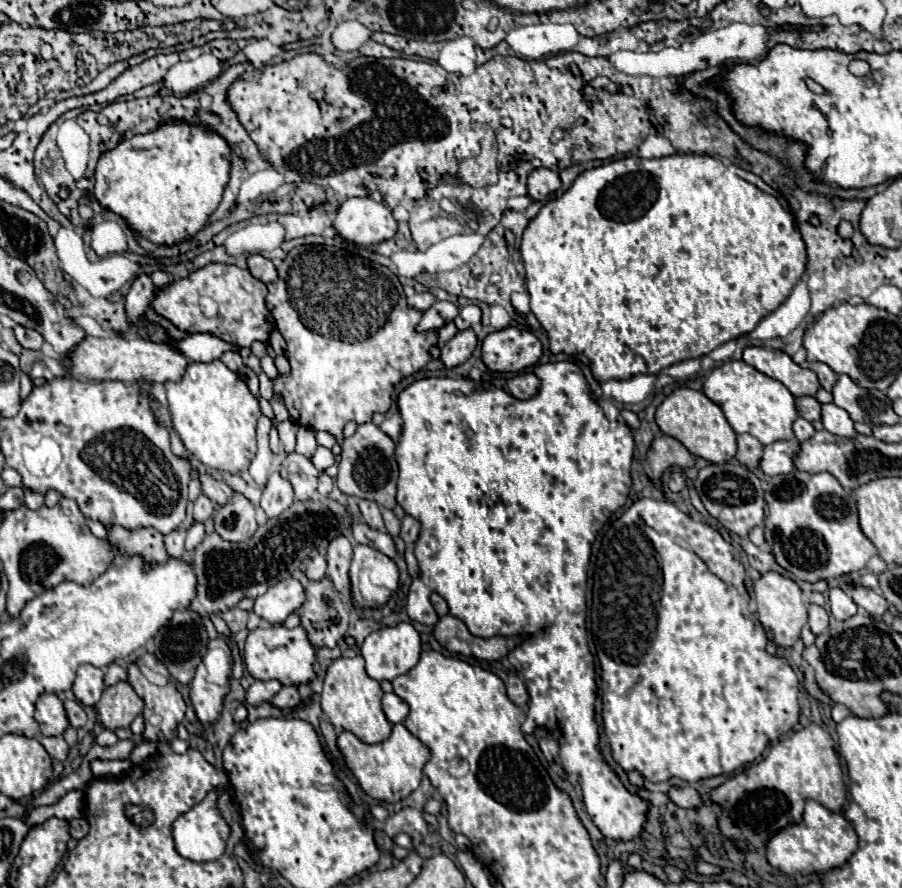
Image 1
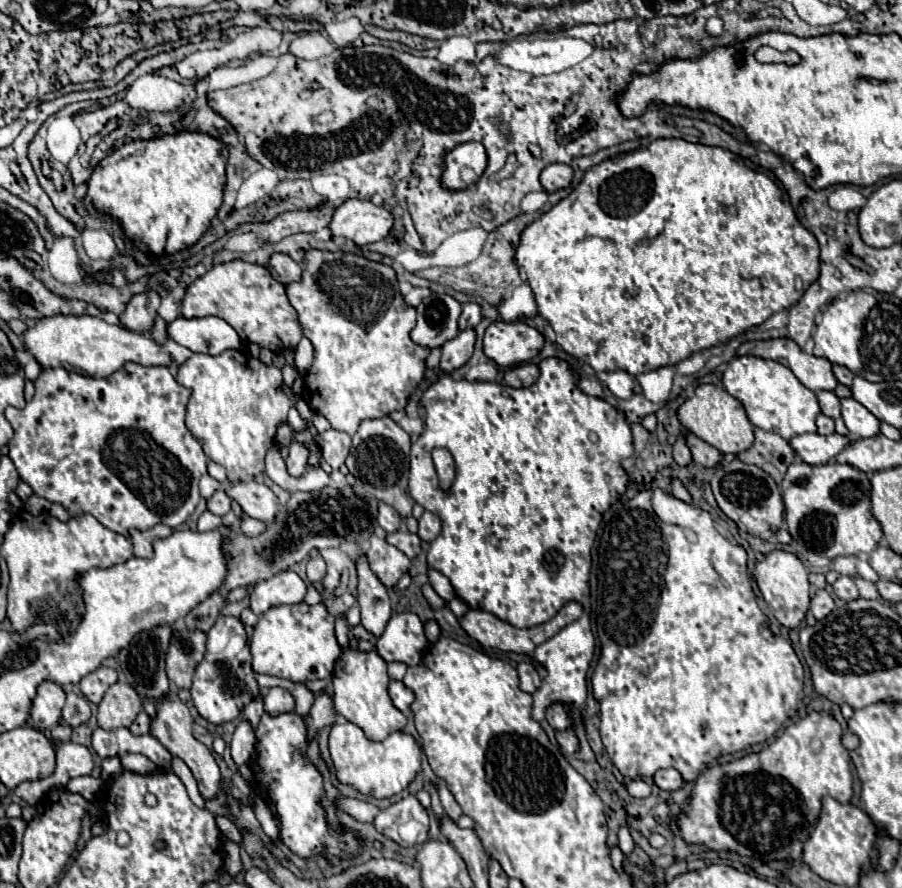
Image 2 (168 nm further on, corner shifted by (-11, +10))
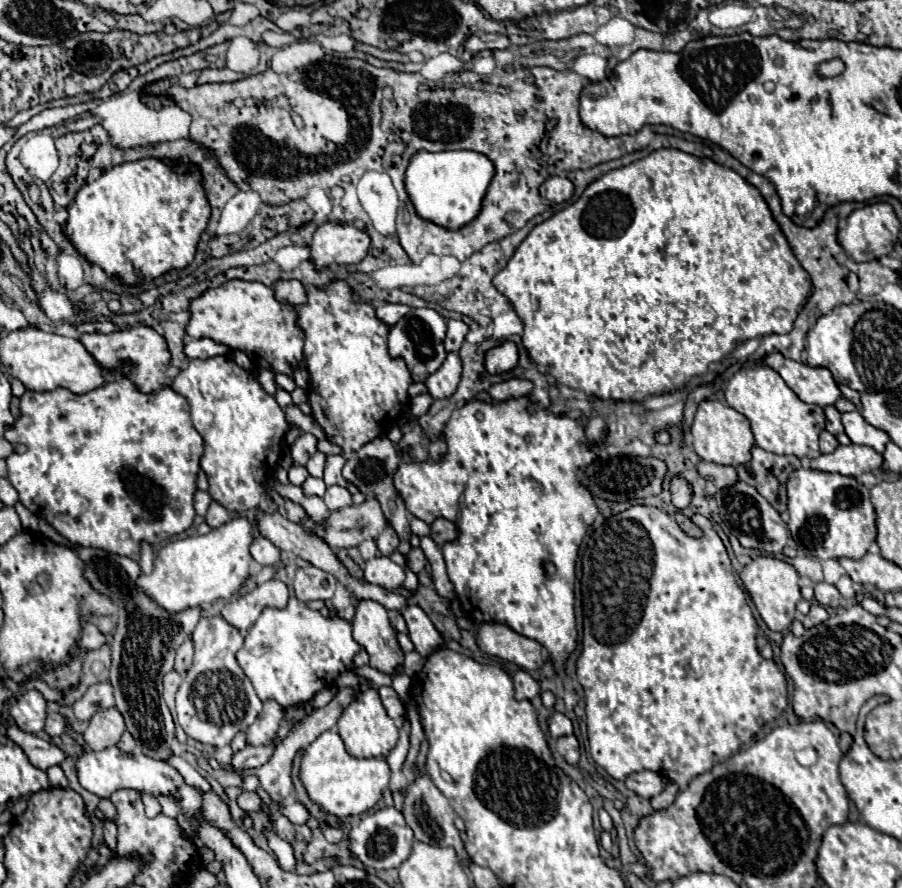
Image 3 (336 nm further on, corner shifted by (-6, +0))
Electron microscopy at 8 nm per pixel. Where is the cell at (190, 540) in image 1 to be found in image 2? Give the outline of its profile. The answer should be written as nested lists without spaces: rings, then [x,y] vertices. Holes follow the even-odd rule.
[[[205,510],[199,516],[199,520],[197,520],[197,530],[199,532],[211,532],[211,530],[217,530],[219,526],[221,526],[221,518],[215,516],[215,514],[211,514],[209,510]]]

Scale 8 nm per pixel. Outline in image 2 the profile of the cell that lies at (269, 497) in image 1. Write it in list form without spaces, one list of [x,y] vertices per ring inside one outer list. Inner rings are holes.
[[[291,442],[291,446],[289,446],[289,456],[287,456],[287,460],[285,460],[289,476],[299,478],[299,476],[305,474],[305,470],[307,470],[307,454],[309,454],[307,444]]]

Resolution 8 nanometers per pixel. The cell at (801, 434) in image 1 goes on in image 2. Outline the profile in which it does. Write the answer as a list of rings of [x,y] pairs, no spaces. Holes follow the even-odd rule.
[[[819,414],[817,416],[817,434],[833,434],[833,432],[835,432],[833,420],[825,414]]]

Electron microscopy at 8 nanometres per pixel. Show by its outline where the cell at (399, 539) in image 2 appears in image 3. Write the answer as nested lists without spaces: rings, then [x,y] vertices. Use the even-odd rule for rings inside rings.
[[[412,548],[410,556],[408,556],[408,568],[412,568],[414,572],[422,572],[422,568],[428,564],[422,548]]]

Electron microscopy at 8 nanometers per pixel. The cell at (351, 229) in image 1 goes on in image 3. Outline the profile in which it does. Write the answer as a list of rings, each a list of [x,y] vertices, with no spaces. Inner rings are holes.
[[[326,222],[322,224],[310,242],[310,260],[316,270],[322,270],[330,266],[332,262],[336,264],[358,264],[366,254],[368,254],[370,238],[366,236],[364,230],[356,230],[352,224],[340,224],[340,222]]]

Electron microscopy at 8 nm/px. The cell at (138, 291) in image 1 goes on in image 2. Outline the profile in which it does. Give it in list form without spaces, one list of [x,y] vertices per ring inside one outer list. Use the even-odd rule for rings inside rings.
[[[147,290],[147,292],[135,294],[129,300],[125,312],[119,318],[121,326],[125,326],[133,332],[147,334],[153,320],[155,320],[155,316],[157,316],[159,304],[161,304],[161,296],[157,294],[157,290]]]

